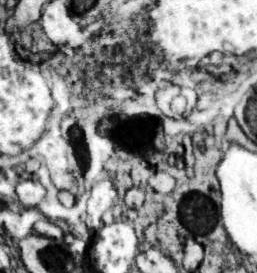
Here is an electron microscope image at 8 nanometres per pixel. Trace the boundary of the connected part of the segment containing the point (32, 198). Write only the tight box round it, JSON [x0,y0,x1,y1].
[16,180,46,208]

